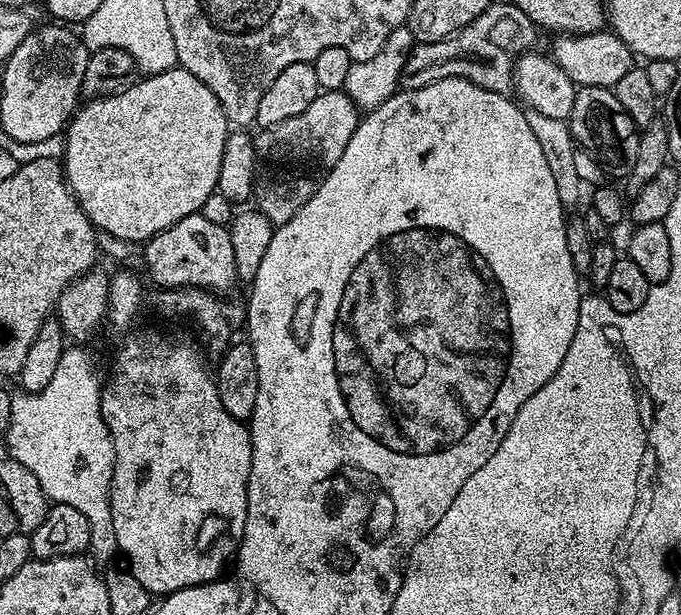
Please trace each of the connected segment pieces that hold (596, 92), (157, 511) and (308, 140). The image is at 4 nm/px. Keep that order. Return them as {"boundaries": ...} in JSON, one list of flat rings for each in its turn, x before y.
{"boundaries":[[[580,88,574,98,574,108,568,115,567,126,572,134,575,143,585,152,589,152,592,157,604,167,605,173,609,177,620,176,626,178,634,170,634,162,638,159,638,142,640,134,636,124,622,110,622,102,618,102,615,91,610,88]],[[132,332,117,346,116,361,112,364,112,377,109,380,107,377,106,383,100,390,102,418,112,435,116,455,112,475,112,517,116,547,119,555,128,559,126,567,134,574,134,578,138,578,142,586,146,586,149,594,155,594,160,598,167,596,170,592,193,588,199,584,210,584,214,580,221,579,225,571,224,563,227,560,229,563,235,557,246,526,248,479,252,465,252,434,241,421,226,414,226,406,222,406,222,398,218,398,213,373,209,369,208,372,204,369,205,353,201,352,190,341,183,340,180,336,163,336,160,332]],[[321,91,319,96,297,114,295,118,286,118,286,122,276,124,272,128,265,128,255,137,257,153,264,154,271,148,280,152,289,152,292,156,309,156,312,160,321,160,324,166,331,166,342,158,342,150,346,150,346,142,354,134,356,125,362,119,361,113,354,106,354,102,343,92]]]}

